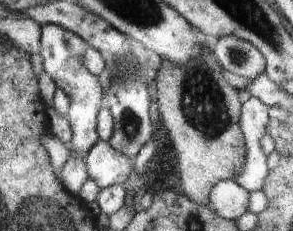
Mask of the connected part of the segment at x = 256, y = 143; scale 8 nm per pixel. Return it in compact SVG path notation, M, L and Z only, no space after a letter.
M249 97L240 104L238 125L244 138L245 156L244 163L233 176L233 182L248 193L260 191L270 171L267 170L265 159L274 149L274 144L264 132L264 126L269 120L267 110L268 107L255 97Z

